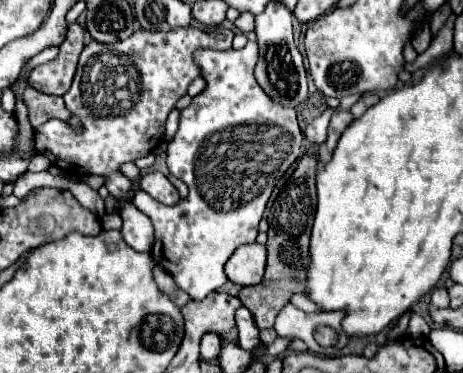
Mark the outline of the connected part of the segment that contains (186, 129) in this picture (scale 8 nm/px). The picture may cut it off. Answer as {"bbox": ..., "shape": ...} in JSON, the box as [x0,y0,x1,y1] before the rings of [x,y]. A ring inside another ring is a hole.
{"bbox":[133,42,303,300],"shape":[[[247,42],[241,50],[217,52],[199,50],[195,60],[203,70],[207,88],[193,98],[191,106],[181,110],[179,130],[167,144],[166,164],[171,174],[189,186],[189,196],[179,200],[175,206],[165,206],[155,200],[147,200],[145,192],[135,192],[133,204],[151,218],[155,228],[155,242],[151,256],[159,266],[163,266],[175,280],[175,284],[185,290],[191,300],[203,300],[209,292],[219,290],[227,282],[223,270],[231,254],[257,238],[257,226],[263,216],[265,204],[277,184],[277,180],[287,172],[287,168],[301,156],[303,136],[293,108],[273,104],[263,88],[255,80],[255,66],[259,60],[259,44]]]}

